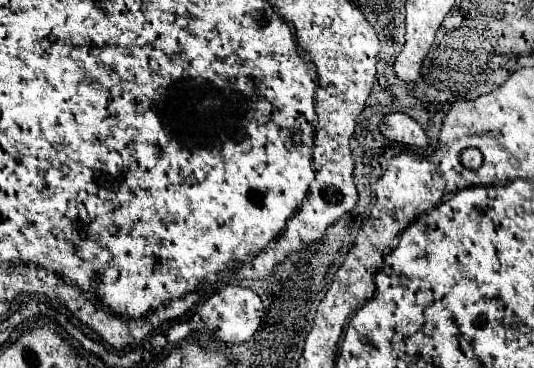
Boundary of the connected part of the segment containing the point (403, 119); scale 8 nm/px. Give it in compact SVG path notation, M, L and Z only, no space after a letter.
M392 113L386 115L384 121L378 125L382 135L390 141L398 141L404 145L416 145L416 147L428 147L428 135L424 127L414 121L410 115L404 113Z

